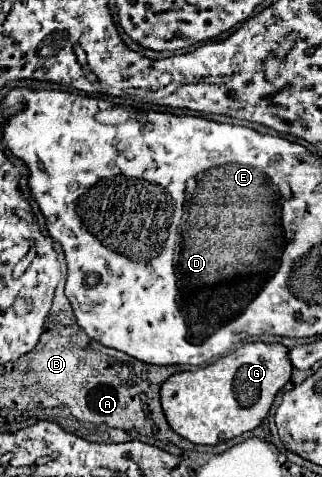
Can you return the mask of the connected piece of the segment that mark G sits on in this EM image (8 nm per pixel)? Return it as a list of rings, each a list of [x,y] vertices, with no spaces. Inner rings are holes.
[[[249,342],[235,352],[219,358],[217,362],[197,368],[191,372],[177,372],[169,376],[161,386],[161,406],[169,426],[193,444],[219,444],[223,440],[241,436],[243,432],[255,430],[267,416],[275,394],[289,382],[293,366],[287,358],[287,348],[283,344],[263,344]]]

